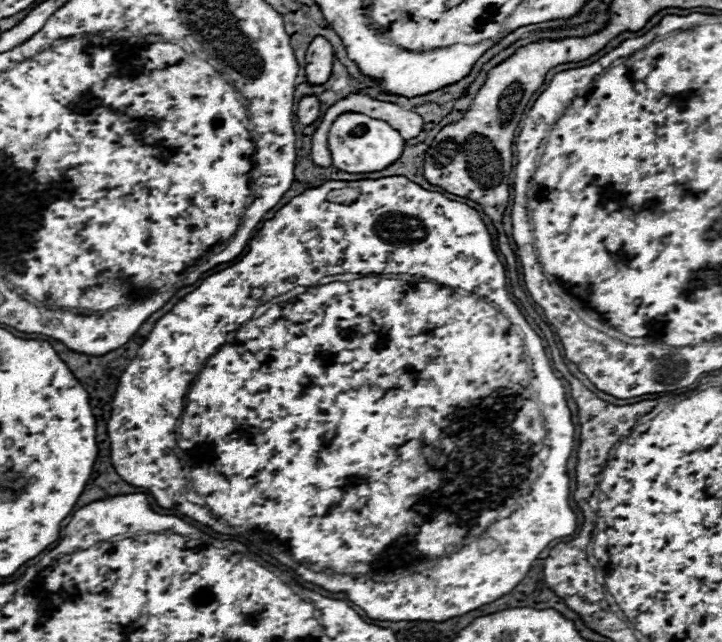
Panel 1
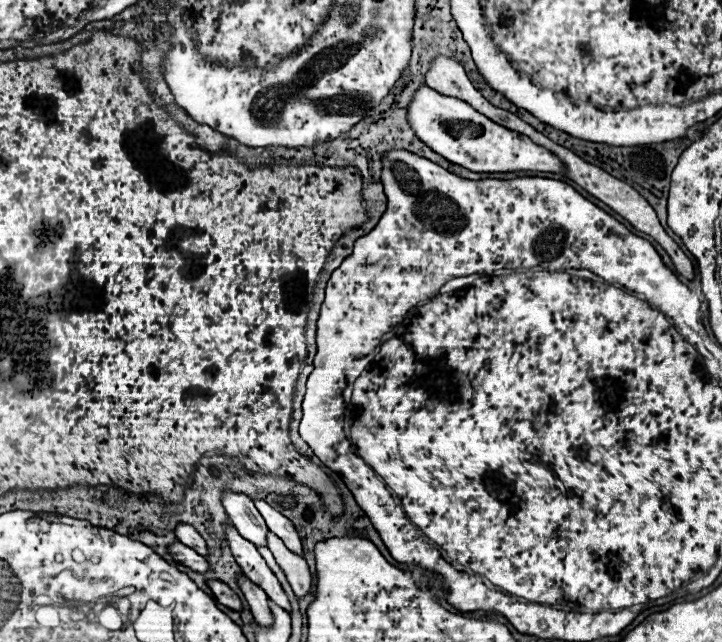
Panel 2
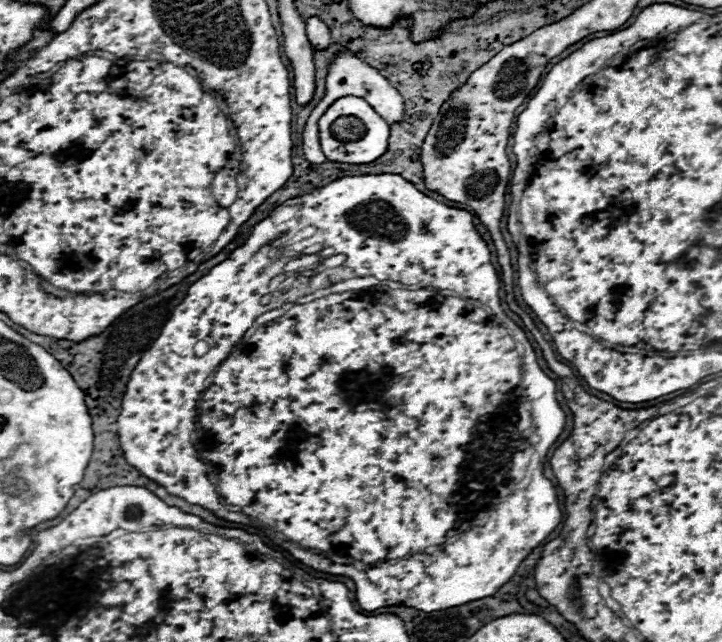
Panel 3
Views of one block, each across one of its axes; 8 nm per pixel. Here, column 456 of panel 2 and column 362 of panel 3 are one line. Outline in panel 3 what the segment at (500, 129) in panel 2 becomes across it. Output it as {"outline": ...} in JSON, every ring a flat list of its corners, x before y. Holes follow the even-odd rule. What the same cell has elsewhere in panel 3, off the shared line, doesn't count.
{"outline":[[346,96,336,100,320,118,318,128,320,128,320,146,330,162,370,164,388,150,390,126,362,98]]}

